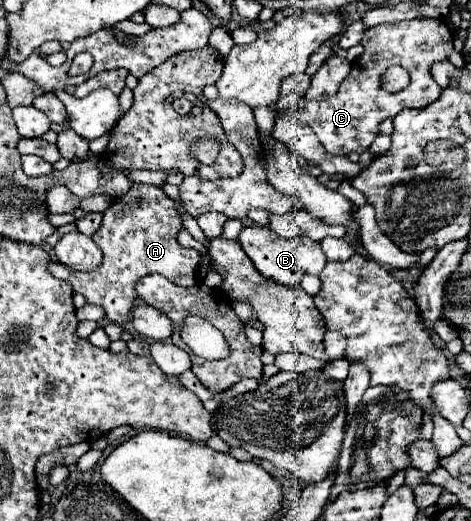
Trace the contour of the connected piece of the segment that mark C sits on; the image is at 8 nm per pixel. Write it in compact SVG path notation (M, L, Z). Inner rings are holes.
M407 20L399 24L381 24L375 28L367 28L363 32L361 46L363 54L353 60L351 72L343 80L339 92L335 96L327 96L327 100L307 100L303 108L295 112L297 120L307 124L323 144L325 152L347 156L349 152L365 152L379 132L379 122L385 118L395 118L403 108L423 108L437 100L441 88L435 84L431 76L431 64L439 60L449 60L449 54L455 50L453 46L455 32L449 22L443 20ZM401 66L409 72L409 86L399 92L387 92L381 86L381 76L387 68Z

